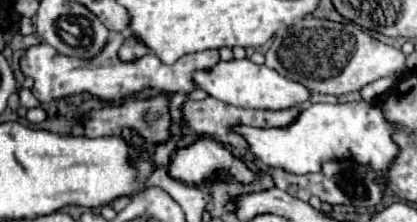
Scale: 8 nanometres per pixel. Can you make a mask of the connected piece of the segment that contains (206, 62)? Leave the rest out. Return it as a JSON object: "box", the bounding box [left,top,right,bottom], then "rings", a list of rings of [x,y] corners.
{"box":[20,34,220,102],"rings":[[[122,34],[112,36],[112,40],[106,44],[106,48],[94,60],[74,60],[74,58],[62,56],[50,44],[40,42],[36,46],[30,46],[22,54],[20,70],[24,76],[34,80],[32,94],[40,102],[52,102],[52,100],[60,100],[60,98],[66,98],[72,94],[90,94],[90,96],[98,96],[98,98],[104,98],[110,102],[120,102],[126,96],[134,94],[142,88],[156,88],[164,94],[176,94],[176,92],[190,94],[194,90],[194,84],[190,80],[192,72],[212,68],[214,64],[220,62],[218,50],[204,50],[204,52],[196,52],[196,54],[186,54],[170,66],[162,64],[154,54],[146,54],[144,58],[126,64],[118,58],[118,48],[122,46],[122,42],[124,42]]]}

